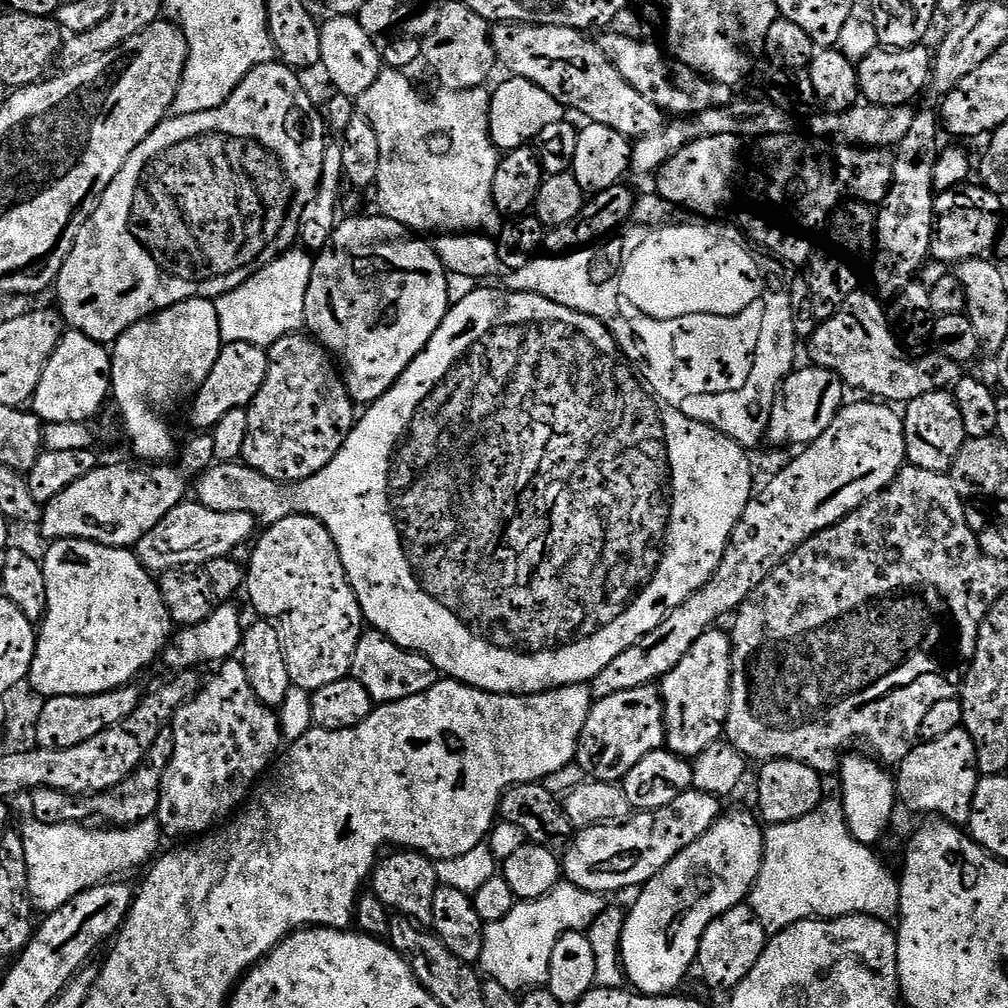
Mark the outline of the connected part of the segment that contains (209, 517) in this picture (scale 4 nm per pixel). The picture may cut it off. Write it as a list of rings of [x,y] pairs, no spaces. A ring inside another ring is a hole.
[[[185,502],[170,510],[170,514],[166,514],[166,518],[150,530],[150,534],[136,543],[134,551],[144,567],[153,574],[165,572],[168,568],[204,566],[214,558],[231,557],[239,544],[253,539],[257,528],[257,521],[251,512],[219,512],[199,502]]]

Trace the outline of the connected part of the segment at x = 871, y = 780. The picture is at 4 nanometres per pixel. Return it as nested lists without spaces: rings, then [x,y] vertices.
[[[848,756],[840,764],[840,796],[838,803],[844,809],[844,818],[852,836],[869,846],[879,845],[888,823],[892,820],[892,811],[898,805],[898,784],[876,760],[868,756]]]

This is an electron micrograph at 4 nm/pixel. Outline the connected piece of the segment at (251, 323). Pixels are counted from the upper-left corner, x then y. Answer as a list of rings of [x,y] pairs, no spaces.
[[[300,246],[293,247],[264,267],[257,267],[248,280],[219,297],[215,305],[221,341],[271,346],[284,336],[299,333],[305,327],[304,307],[306,290],[310,286],[312,261],[313,257],[307,256]]]

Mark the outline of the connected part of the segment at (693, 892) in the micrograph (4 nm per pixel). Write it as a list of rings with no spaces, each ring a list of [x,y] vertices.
[[[732,810],[721,813],[720,819],[698,838],[674,862],[670,862],[651,880],[639,889],[640,897],[632,910],[628,910],[624,920],[621,938],[621,957],[626,980],[635,991],[646,996],[667,996],[675,993],[684,980],[684,975],[697,963],[700,955],[702,934],[714,918],[726,910],[745,903],[751,897],[752,887],[762,870],[764,861],[765,829],[755,813],[746,810]]]

